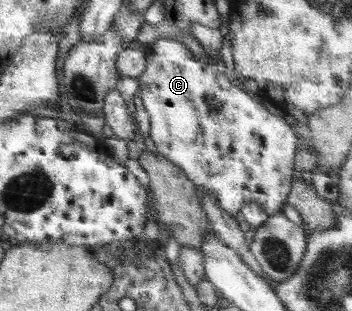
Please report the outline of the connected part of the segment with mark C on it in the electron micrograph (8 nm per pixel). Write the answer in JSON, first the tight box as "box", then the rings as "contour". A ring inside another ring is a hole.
{"box":[138,38,299,221],"contour":[[[173,38],[156,39],[151,45],[147,46],[146,57],[146,69],[139,75],[138,80],[141,85],[141,100],[150,117],[150,136],[155,143],[157,154],[169,160],[169,162],[182,167],[186,173],[186,177],[195,184],[195,187],[199,187],[201,191],[205,191],[224,210],[223,212],[227,212],[229,216],[233,216],[238,221],[240,221],[241,210],[250,202],[259,203],[264,212],[269,214],[269,216],[280,213],[281,208],[284,208],[283,202],[285,202],[285,198],[289,194],[289,186],[292,186],[289,176],[293,176],[291,174],[293,172],[293,156],[298,154],[299,138],[282,115],[271,109],[267,103],[254,101],[241,87],[231,84],[227,80],[227,77],[223,73],[220,73],[212,64],[206,65],[205,62],[197,60],[197,58],[193,57],[193,53],[186,45]]]}

